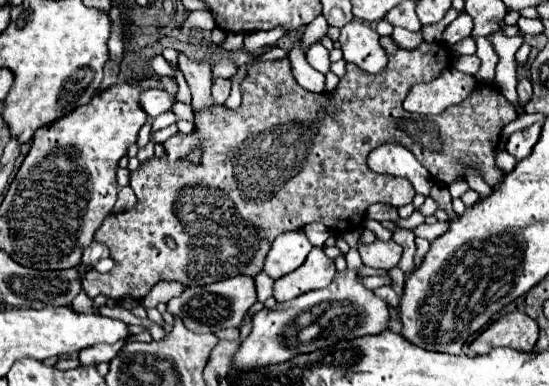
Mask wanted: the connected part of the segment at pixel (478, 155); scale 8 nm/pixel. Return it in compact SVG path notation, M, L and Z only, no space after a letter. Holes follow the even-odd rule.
M392 36L381 37L380 44L390 58L388 66L380 74L372 76L348 63L334 94L312 94L300 88L286 58L248 66L246 78L242 80L246 82L246 88L242 86L242 104L238 110L214 106L212 110L198 112L196 130L192 134L172 136L162 144L166 150L164 158L154 156L130 174L130 188L134 190L138 204L128 212L110 214L94 236L98 242L108 246L110 258L116 260L116 266L106 274L88 272L84 276L86 294L90 298L104 294L120 302L126 296L136 300L144 298L160 280L176 280L186 286L206 286L238 274L254 278L264 268L264 258L276 236L282 232L302 230L306 224L322 222L326 228L342 234L362 226L360 218L370 204L382 202L394 208L410 204L414 190L406 178L376 174L366 164L368 152L384 142L406 146L430 172L436 184L450 186L466 176L466 168L474 168L488 186L496 188L506 176L496 166L500 132L508 122L516 120L516 110L508 104L500 90L494 90L490 84L478 84L470 98L450 106L440 116L410 114L402 108L406 94L414 84L434 80L450 64L448 46L440 42L422 42L418 48L406 50L400 48ZM198 142L204 146L204 156L202 162L194 166L184 156ZM168 236L176 242L176 248L168 248L166 240L162 240Z

